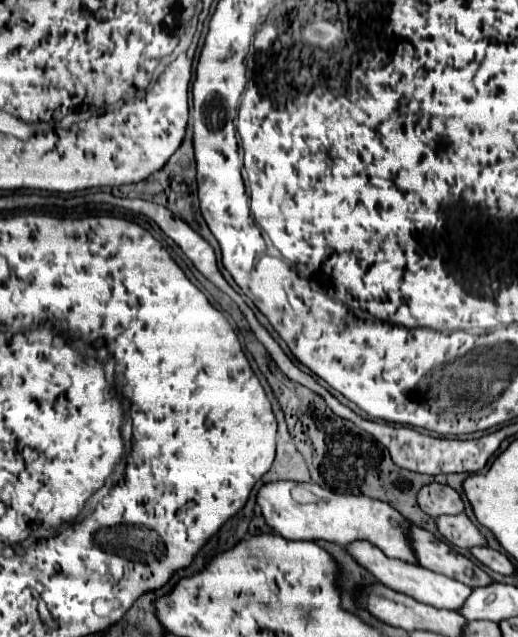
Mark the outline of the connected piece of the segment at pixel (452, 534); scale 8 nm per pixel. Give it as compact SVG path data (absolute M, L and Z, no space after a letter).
M461 513L461 517L439 517L437 527L441 535L459 549L487 547L485 535L469 521L465 513Z

